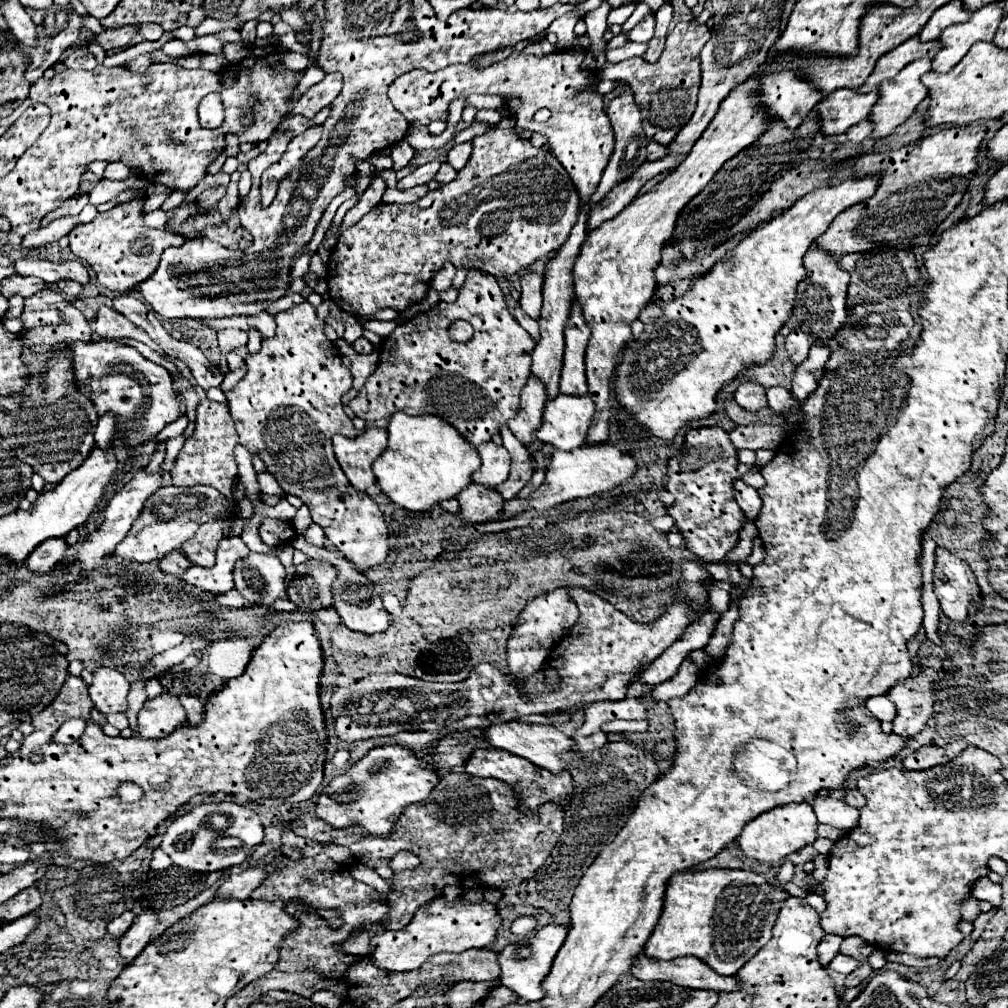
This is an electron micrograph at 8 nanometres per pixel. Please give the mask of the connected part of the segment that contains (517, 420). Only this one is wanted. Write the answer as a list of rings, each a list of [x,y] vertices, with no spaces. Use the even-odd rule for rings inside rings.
[[[529,376],[527,384],[521,390],[521,406],[519,406],[519,412],[509,422],[511,432],[515,434],[515,438],[521,444],[529,444],[529,442],[535,440],[533,432],[541,424],[541,416],[543,416],[545,402],[547,402],[545,386],[535,376]]]

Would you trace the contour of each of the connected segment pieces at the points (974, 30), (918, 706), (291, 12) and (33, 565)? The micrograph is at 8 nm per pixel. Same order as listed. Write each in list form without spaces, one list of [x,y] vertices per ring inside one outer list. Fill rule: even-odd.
[[[987,4],[975,10],[967,22],[953,24],[939,34],[939,42],[943,44],[941,52],[933,58],[933,72],[949,72],[957,62],[969,52],[975,42],[991,42],[999,22],[1003,20],[1003,10],[999,4]]]
[[[923,668],[919,676],[907,678],[891,688],[887,696],[899,710],[897,720],[893,720],[895,734],[903,738],[915,738],[915,734],[925,728],[929,716],[933,714],[933,684],[941,678],[941,672]]]
[[[294,8],[282,10],[280,15],[281,20],[295,28],[294,30],[309,27],[305,19]]]
[[[45,540],[45,544],[41,544],[41,548],[37,548],[37,552],[29,554],[27,566],[33,574],[45,574],[51,572],[63,558],[67,552],[67,542],[61,540]]]

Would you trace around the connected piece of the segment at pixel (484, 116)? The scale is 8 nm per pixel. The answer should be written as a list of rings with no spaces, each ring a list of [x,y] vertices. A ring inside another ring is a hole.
[[[495,109],[478,110],[475,116],[476,122],[494,124],[503,118],[503,114]]]

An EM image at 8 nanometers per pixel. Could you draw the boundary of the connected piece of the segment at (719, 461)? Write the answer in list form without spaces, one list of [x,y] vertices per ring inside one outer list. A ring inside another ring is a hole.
[[[699,428],[699,430],[689,430],[685,436],[683,448],[669,460],[669,482],[665,488],[675,496],[675,506],[667,508],[669,516],[675,520],[679,526],[681,534],[685,536],[687,548],[697,554],[705,564],[709,562],[721,562],[729,550],[733,550],[739,542],[739,532],[743,524],[749,522],[745,512],[739,508],[733,496],[733,482],[739,480],[737,474],[739,458],[737,458],[737,448],[729,440],[729,434],[723,428]]]

